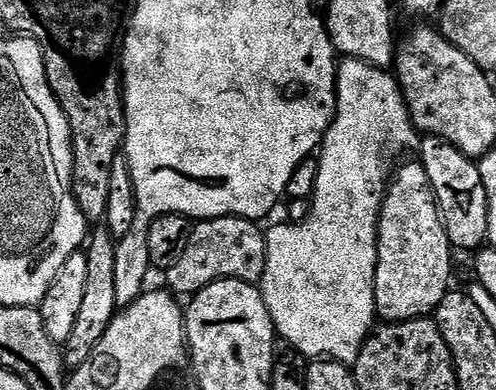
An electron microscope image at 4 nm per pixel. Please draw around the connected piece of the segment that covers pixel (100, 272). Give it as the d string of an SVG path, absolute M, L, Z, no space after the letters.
M95 227L90 230L85 242L85 252L87 254L85 259L85 295L73 331L70 333L67 342L61 347L64 370L74 371L80 369L89 360L93 355L93 347L97 347L97 343L101 343L101 335L105 335L109 323L113 323L116 312L120 308L117 303L114 285L114 271L117 271L116 244L116 238L111 236L106 227Z

